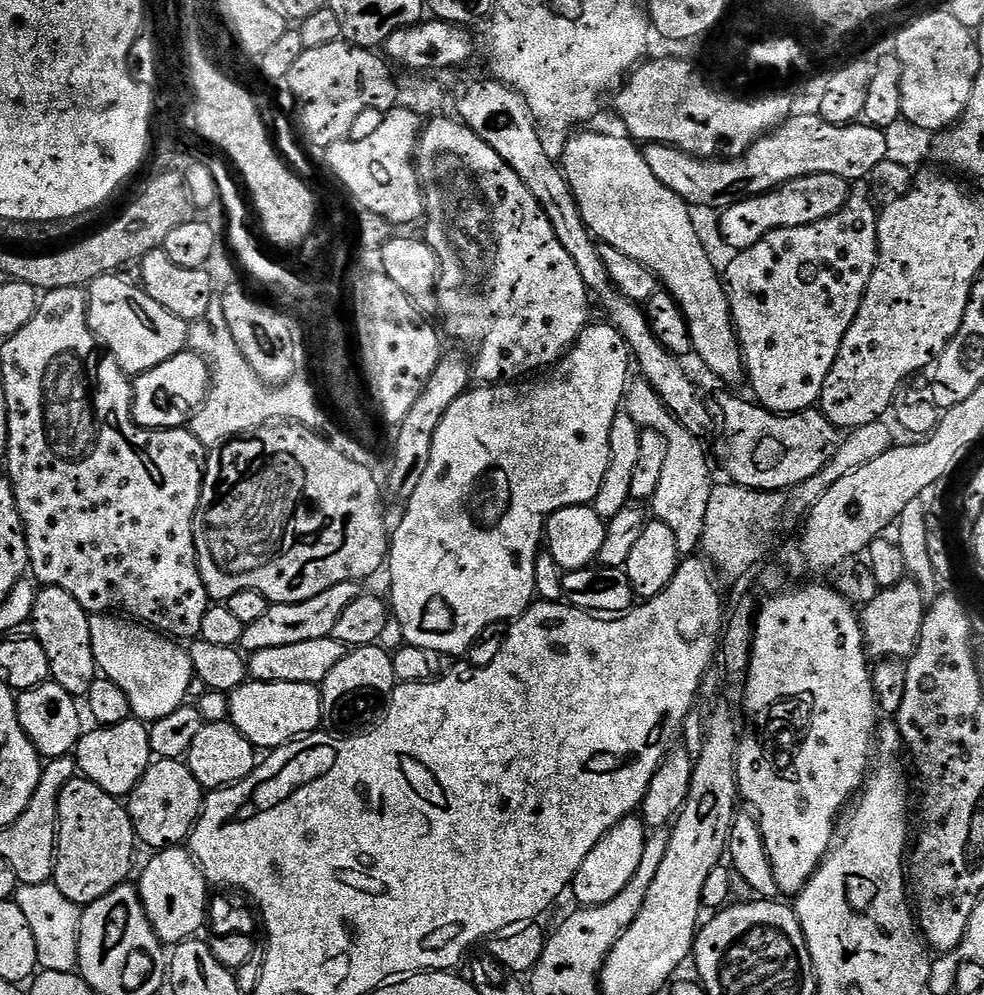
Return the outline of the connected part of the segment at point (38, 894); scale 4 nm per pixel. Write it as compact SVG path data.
M55 882L20 884L14 899L22 914L26 914L26 922L30 922L30 930L34 933L37 965L45 972L76 972L80 958L81 905L70 902Z

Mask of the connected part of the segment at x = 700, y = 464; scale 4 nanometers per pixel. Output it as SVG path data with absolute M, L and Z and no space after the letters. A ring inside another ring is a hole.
M636 378L628 385L626 393L626 411L634 418L641 430L656 432L666 446L666 462L662 466L662 478L658 481L658 490L654 490L650 501L651 515L660 520L674 534L676 549L682 554L692 554L701 547L704 538L706 506L710 506L710 494L714 487L712 472L708 469L708 456L700 445L701 437L697 433L683 428L675 416L662 402L660 395L642 378Z

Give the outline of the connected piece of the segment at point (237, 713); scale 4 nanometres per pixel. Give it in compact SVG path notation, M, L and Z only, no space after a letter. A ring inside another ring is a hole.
M249 679L227 693L227 698L227 719L257 750L281 748L292 740L315 733L321 727L320 720L325 719L320 689L314 684Z

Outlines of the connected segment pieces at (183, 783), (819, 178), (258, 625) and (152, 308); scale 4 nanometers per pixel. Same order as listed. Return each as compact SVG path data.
M153 759L141 780L126 797L128 817L132 819L132 829L136 832L136 839L141 845L144 844L148 850L159 850L162 848L175 848L183 845L192 834L192 827L200 821L200 812L204 809L206 789L194 778L184 760L162 760Z
M810 174L794 178L772 192L737 199L735 204L723 209L719 213L720 236L732 250L744 252L774 230L810 226L814 222L822 222L822 218L838 214L848 201L849 191L849 181L838 178L838 174Z
M355 580L338 582L330 590L310 598L306 602L293 604L272 604L258 622L250 622L244 626L244 633L239 647L251 654L258 650L270 650L274 646L294 646L294 642L310 642L310 638L326 638L334 630L334 622L342 618L342 610L350 606L362 594L362 588Z
M120 274L100 276L87 285L88 325L97 341L116 359L121 370L127 372L129 377L135 378L141 372L148 372L154 366L185 351L190 344L190 324L189 321L170 314L166 306L158 306L158 302L154 302L154 298L150 298L150 294L146 294L139 283L131 284L122 277Z

